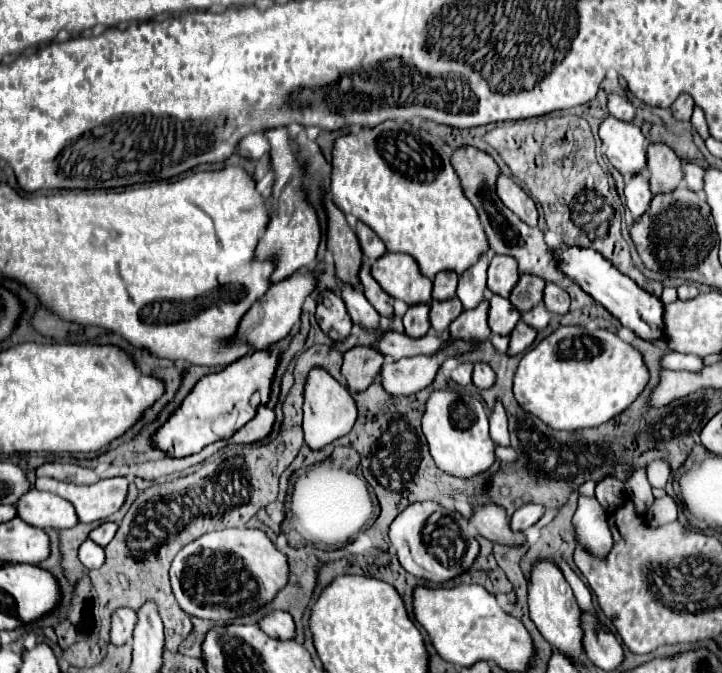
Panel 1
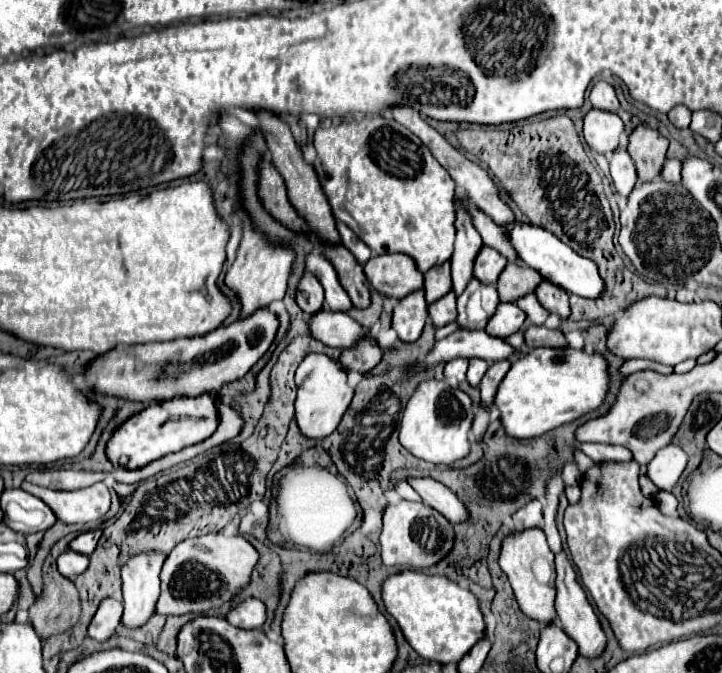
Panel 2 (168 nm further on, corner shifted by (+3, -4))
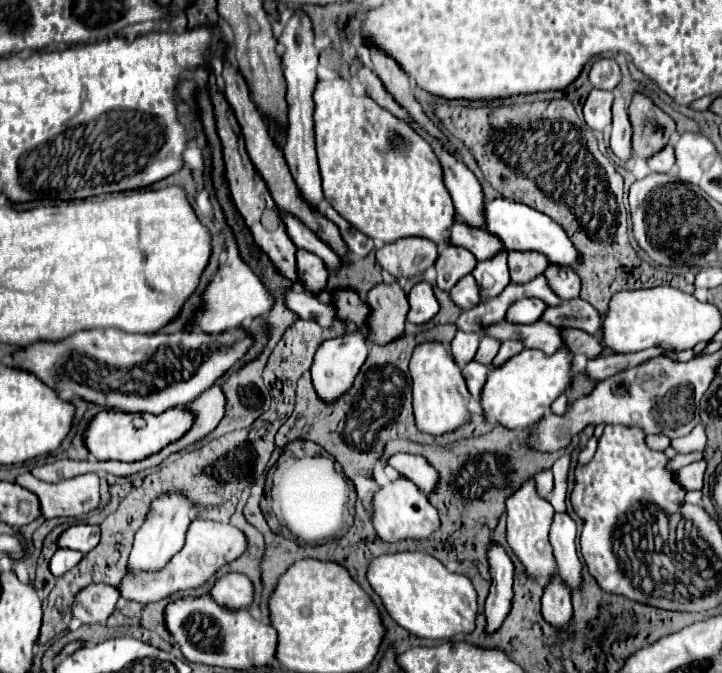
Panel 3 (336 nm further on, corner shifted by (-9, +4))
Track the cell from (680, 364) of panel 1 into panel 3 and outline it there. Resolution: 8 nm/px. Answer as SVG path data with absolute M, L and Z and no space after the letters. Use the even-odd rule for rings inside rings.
M650 348L644 352L634 352L634 354L606 354L606 356L598 356L594 360L588 360L584 372L588 374L588 378L600 382L608 376L614 376L620 370L626 370L630 366L640 364L642 360L648 360L652 356L660 356L662 348Z

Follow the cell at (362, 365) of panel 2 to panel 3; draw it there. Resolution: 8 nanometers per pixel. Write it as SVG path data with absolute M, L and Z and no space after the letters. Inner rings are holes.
M398 282L376 284L368 292L366 302L372 310L368 318L368 330L372 342L388 344L398 336L402 336L408 314L408 300L406 292L400 288Z

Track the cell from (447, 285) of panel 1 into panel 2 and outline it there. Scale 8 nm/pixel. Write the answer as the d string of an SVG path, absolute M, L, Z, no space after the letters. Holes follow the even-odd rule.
M444 262L440 266L434 266L434 268L430 268L424 274L424 294L426 294L426 302L428 304L440 300L450 290L452 290L452 282L450 282L450 262Z

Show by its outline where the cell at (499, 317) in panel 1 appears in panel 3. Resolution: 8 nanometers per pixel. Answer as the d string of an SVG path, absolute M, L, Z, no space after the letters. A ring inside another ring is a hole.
M522 298L522 300L514 302L508 308L506 320L514 322L514 324L532 324L532 322L542 318L544 310L546 310L546 304L542 300L538 300L538 298Z

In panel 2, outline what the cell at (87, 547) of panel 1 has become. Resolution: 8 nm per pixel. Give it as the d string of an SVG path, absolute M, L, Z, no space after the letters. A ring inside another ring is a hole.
M68 550L58 558L58 570L68 578L76 578L80 572L88 570L88 556L80 556L78 552Z

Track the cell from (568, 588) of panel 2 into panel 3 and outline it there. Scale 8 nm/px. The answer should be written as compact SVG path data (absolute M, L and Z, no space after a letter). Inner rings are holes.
M556 512L550 528L550 544L556 556L558 574L568 588L580 588L580 558L576 554L576 524L566 512Z

